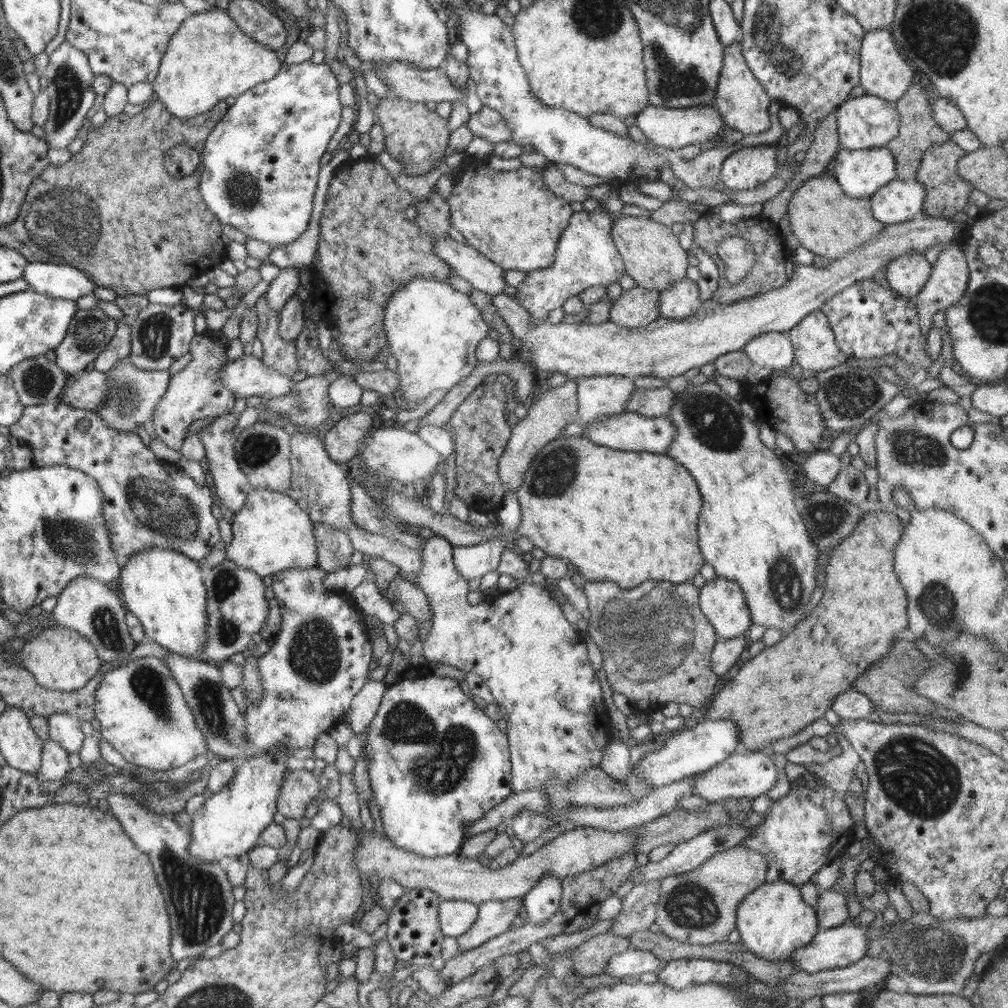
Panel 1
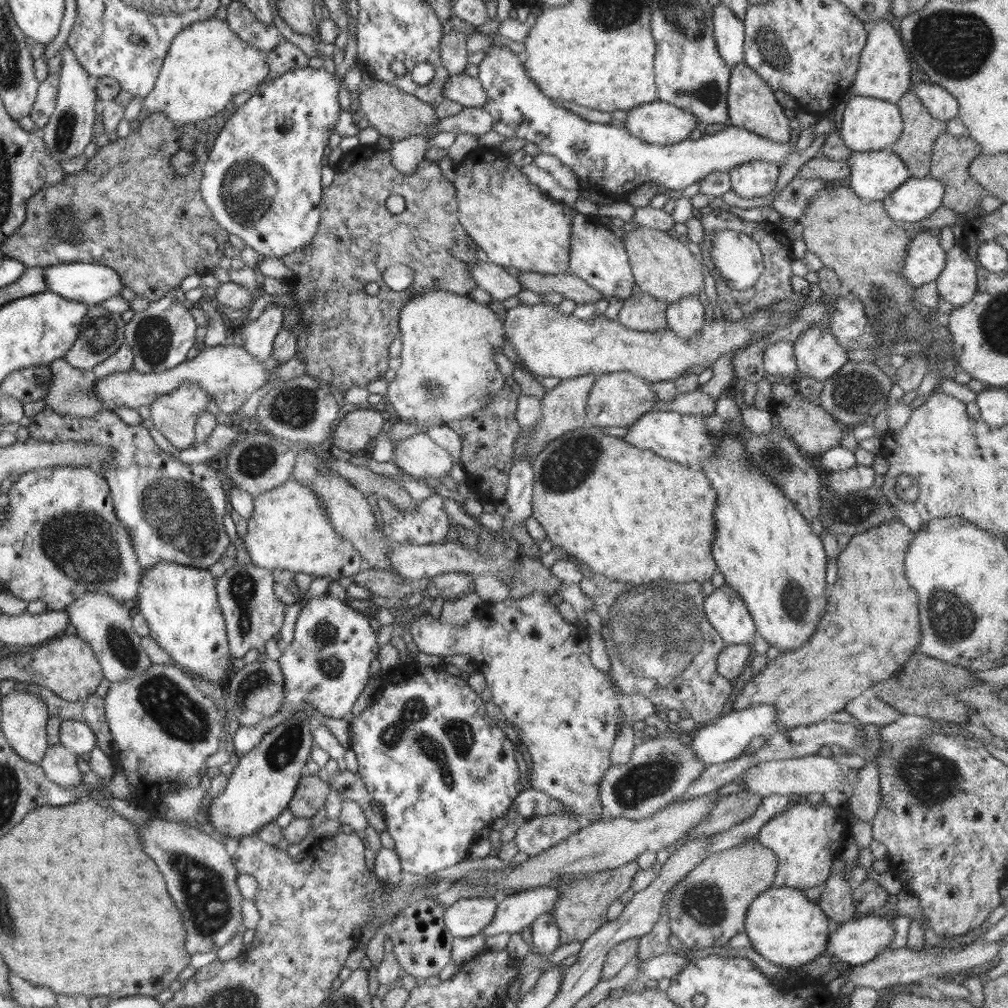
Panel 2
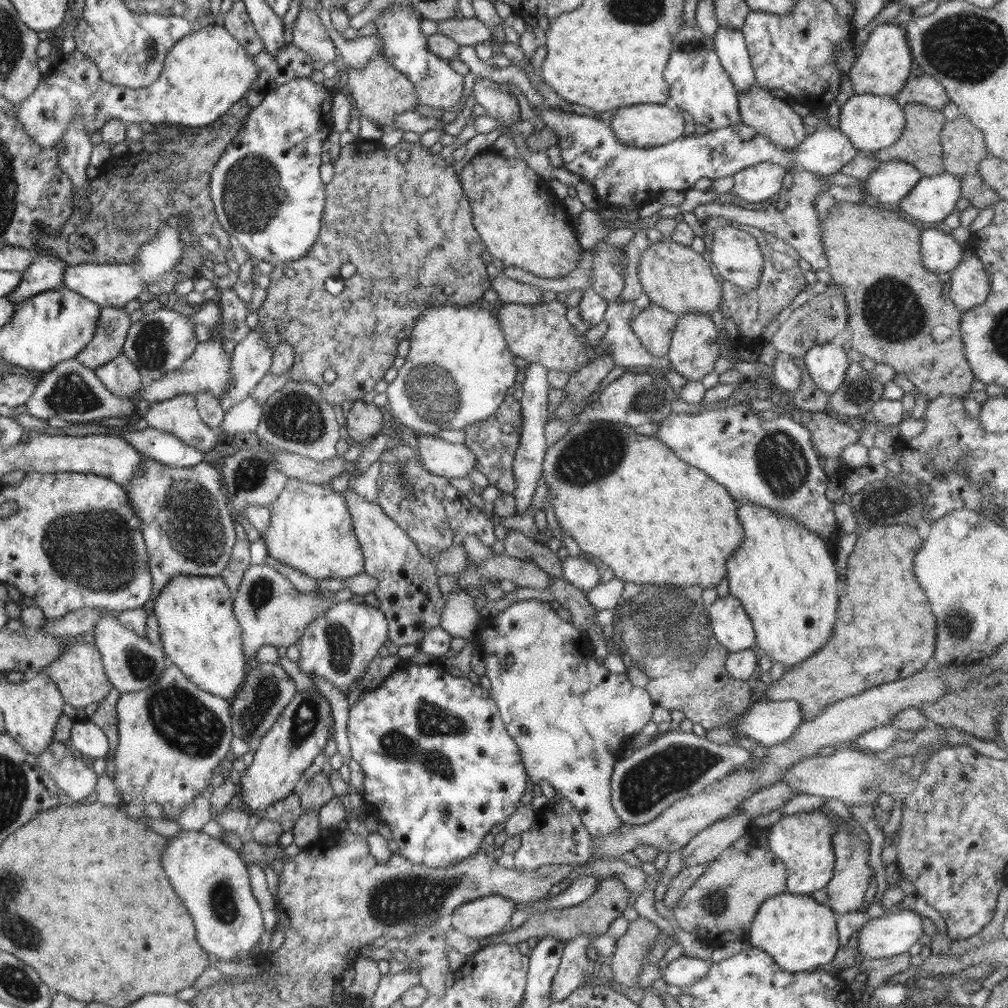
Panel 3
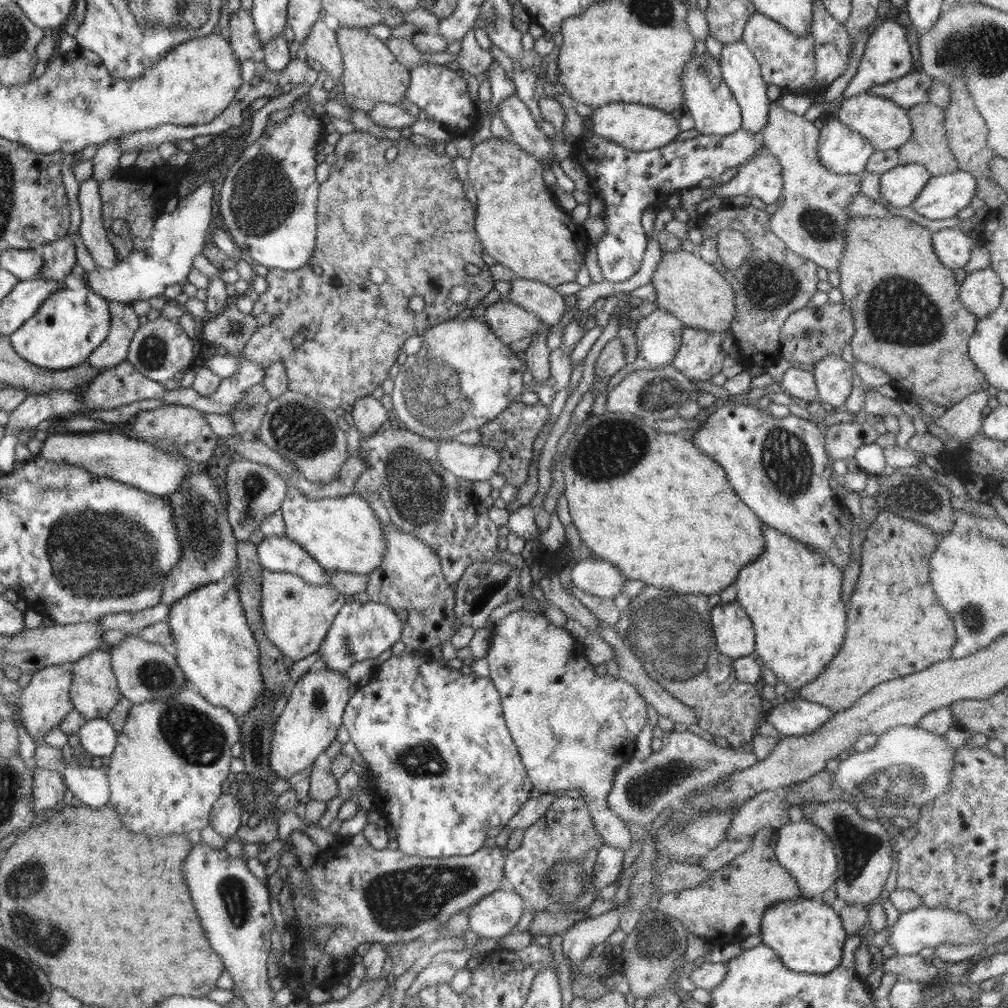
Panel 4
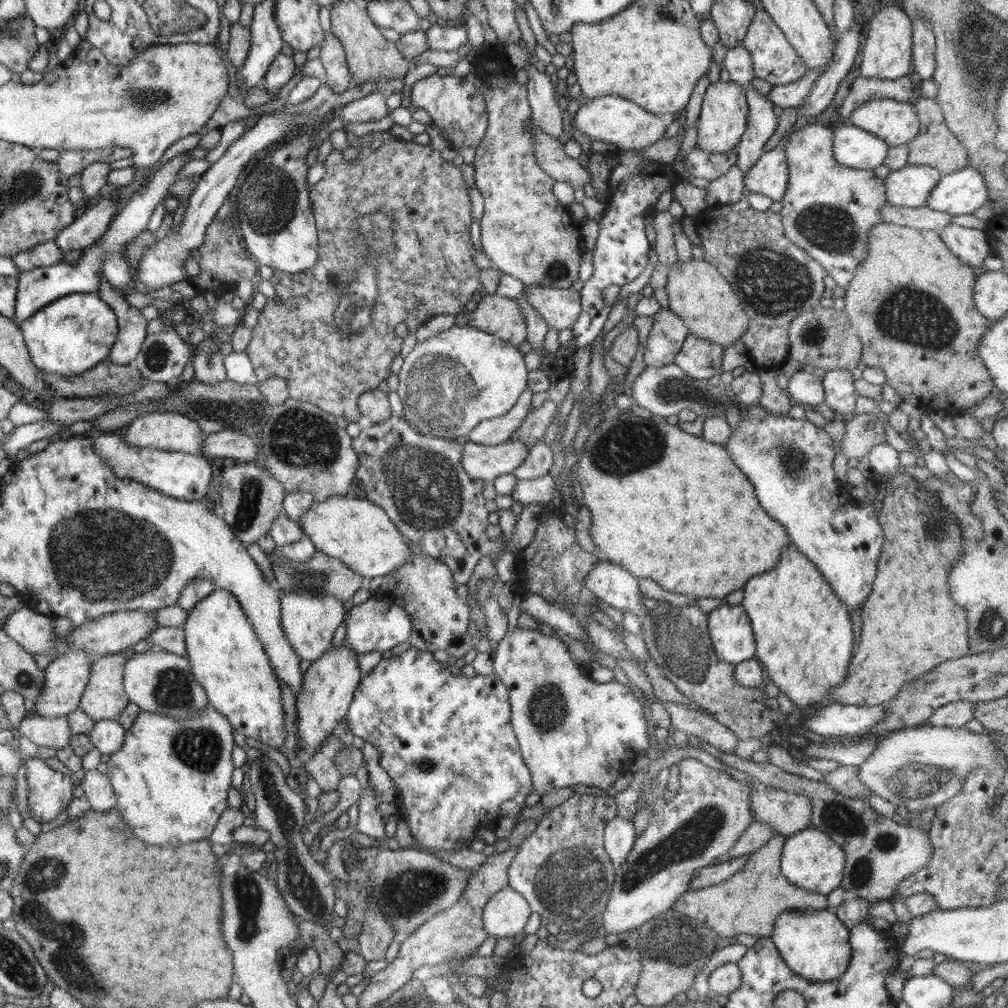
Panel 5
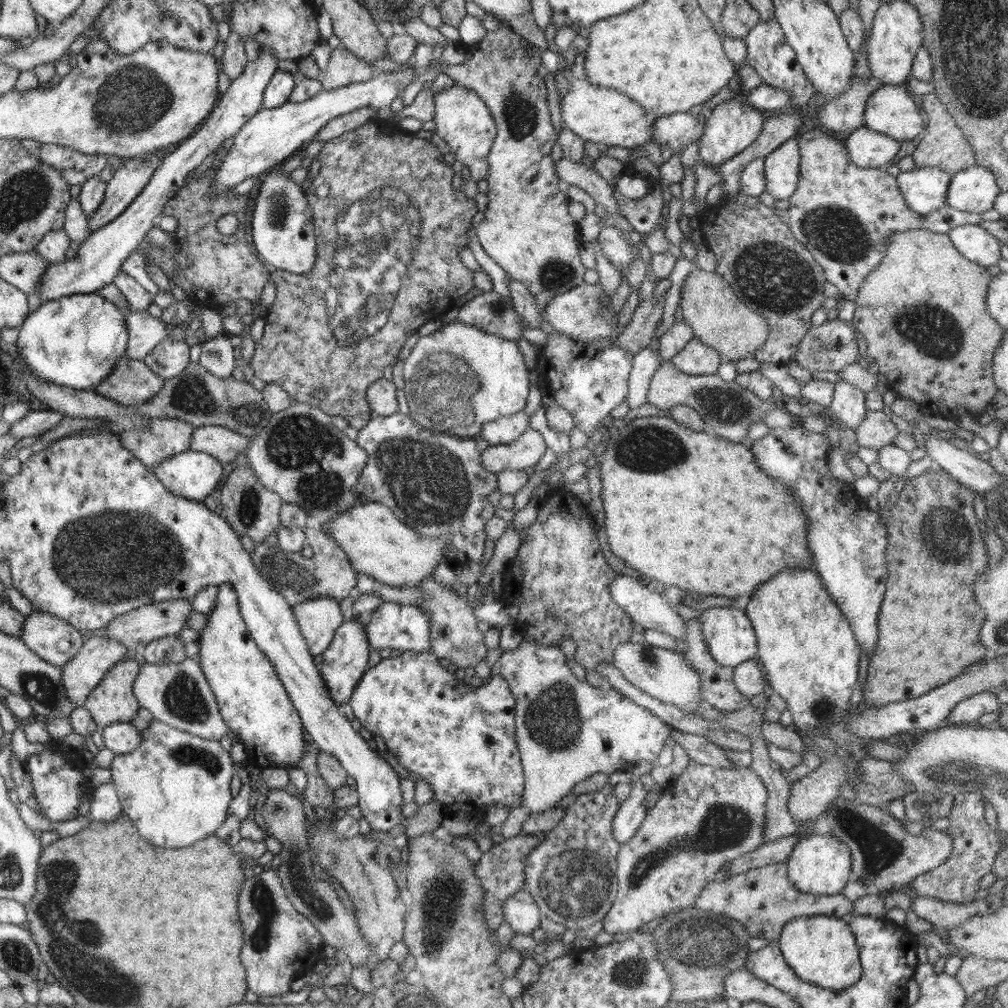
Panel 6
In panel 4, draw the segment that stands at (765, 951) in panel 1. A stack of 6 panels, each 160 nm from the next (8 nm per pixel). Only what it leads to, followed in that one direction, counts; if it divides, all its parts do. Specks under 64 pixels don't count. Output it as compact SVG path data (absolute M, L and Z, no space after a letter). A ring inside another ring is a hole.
M806 897L781 900L767 908L761 922L762 944L772 948L782 965L793 972L830 974L840 966L843 946L847 937L841 918L830 905Z

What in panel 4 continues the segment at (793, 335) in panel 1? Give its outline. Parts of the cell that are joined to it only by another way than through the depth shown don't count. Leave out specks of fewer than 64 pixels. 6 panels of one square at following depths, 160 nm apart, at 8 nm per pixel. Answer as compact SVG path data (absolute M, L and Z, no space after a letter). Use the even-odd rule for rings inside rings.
M838 355L823 356L809 369L814 375L818 399L829 409L841 410L853 389L853 369Z

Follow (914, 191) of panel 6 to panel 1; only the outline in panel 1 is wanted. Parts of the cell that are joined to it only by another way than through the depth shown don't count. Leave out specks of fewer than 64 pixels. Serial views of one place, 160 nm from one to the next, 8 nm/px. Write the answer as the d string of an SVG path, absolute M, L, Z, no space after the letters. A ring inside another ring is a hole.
M840 148L828 170L852 198L870 198L896 176L894 156L888 148Z

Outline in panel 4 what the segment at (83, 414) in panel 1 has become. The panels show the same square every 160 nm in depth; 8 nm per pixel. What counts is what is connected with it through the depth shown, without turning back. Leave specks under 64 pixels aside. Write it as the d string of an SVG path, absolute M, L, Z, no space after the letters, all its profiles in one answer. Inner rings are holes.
M204 466L192 469L180 484L178 492L165 496L174 509L174 525L182 545L182 560L177 562L165 576L160 603L170 606L195 588L231 579L237 566L237 541L226 516L226 505L220 499L220 492L214 479Z

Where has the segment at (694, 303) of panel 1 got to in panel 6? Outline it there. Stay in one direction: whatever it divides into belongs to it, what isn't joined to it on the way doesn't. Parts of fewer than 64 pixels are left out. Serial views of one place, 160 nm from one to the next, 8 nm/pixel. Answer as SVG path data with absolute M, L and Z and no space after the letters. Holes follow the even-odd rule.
M693 338L669 361L682 372L698 376L717 374L722 358L715 348Z

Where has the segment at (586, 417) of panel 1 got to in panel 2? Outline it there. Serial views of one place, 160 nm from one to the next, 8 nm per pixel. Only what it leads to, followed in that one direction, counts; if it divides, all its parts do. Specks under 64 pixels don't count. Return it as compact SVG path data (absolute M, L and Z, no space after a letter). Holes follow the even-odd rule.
M631 372L599 373L593 381L585 409L588 423L596 427L629 427L642 414L654 411L656 402L660 402L654 391L650 389L650 382Z

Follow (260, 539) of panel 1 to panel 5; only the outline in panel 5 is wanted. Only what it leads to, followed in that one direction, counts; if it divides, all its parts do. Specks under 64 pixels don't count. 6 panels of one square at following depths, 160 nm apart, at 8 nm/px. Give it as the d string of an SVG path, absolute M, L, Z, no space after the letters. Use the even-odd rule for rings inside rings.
M351 495L332 496L325 502L315 501L298 524L314 543L315 551L336 558L348 569L369 578L398 572L408 564L408 558L416 550L396 529L384 508Z

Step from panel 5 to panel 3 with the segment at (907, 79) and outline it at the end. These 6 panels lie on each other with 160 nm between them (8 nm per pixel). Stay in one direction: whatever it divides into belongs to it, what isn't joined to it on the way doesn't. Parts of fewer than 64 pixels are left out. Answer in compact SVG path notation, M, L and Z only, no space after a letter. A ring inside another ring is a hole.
M923 73L914 80L908 80L894 99L902 107L906 103L916 103L941 111L948 104L949 96L936 79Z

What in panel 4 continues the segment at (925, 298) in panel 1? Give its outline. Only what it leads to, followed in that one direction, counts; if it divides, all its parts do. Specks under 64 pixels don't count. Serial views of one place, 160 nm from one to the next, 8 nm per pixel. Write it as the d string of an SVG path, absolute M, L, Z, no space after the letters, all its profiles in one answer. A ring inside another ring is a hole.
M990 267L967 273L960 283L959 299L977 317L995 311L1002 300L1004 286L1000 277Z

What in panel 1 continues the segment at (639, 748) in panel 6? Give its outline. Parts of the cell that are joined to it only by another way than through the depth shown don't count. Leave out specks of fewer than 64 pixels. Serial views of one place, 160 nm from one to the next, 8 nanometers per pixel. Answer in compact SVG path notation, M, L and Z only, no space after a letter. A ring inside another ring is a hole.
M427 534L427 541L422 548L422 570L418 572L416 577L416 586L421 588L427 596L431 611L432 611L432 628L423 642L423 657L429 662L440 662L446 666L455 666L458 670L467 672L475 672L483 678L485 683L490 688L494 700L499 706L503 706L508 713L507 721L507 739L510 751L510 762L512 762L512 792L524 792L525 790L540 789L545 790L545 786L554 778L560 780L565 785L576 777L580 776L584 770L590 768L598 768L604 752L604 748L611 739L611 732L614 730L613 724L610 723L608 712L602 700L602 688L598 677L590 662L589 656L586 656L586 641L584 635L580 635L574 630L562 613L561 602L558 601L550 588L544 588L542 585L537 585L531 582L524 582L518 585L516 590L508 592L498 597L493 602L481 601L476 605L470 605L466 602L466 588L468 588L468 580L456 571L454 567L454 557L452 557L452 547L443 537L435 534Z

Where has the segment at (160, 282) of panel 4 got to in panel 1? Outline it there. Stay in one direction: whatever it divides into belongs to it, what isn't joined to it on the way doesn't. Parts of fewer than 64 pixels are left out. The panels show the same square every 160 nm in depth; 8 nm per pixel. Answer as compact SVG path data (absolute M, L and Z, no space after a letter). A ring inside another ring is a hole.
M29 262L21 277L36 293L56 299L75 301L98 288L91 276L68 264Z

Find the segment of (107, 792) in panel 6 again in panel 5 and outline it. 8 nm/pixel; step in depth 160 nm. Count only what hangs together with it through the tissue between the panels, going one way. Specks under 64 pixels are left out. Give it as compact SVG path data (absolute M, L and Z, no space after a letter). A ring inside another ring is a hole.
M97 770L86 771L81 785L91 808L96 812L108 812L115 808L117 798L105 774L100 774Z

